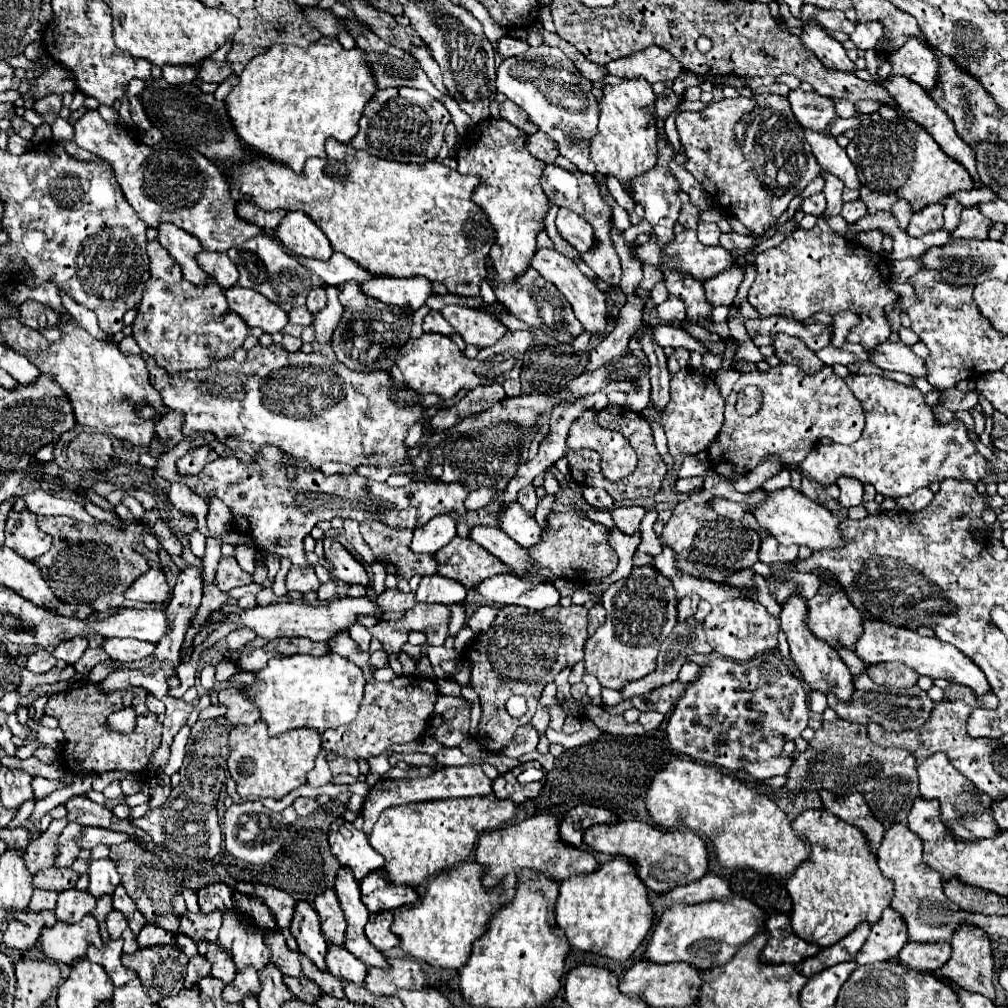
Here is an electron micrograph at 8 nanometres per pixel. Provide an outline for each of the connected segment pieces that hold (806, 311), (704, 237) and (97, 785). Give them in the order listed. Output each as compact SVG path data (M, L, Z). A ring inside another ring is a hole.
M825 172L825 182L823 194L827 198L827 210L817 218L815 228L797 228L781 242L781 246L769 248L757 256L757 278L751 286L751 306L757 308L761 316L787 314L795 316L795 320L805 320L815 312L827 312L831 316L841 310L857 312L861 324L851 328L847 342L873 348L889 338L891 326L885 318L885 306L897 302L897 294L887 288L889 280L885 280L889 276L889 262L883 254L875 254L857 242L843 240L831 230L827 218L841 212L843 182L829 172Z
M699 222L697 226L697 236L699 236L699 242L707 244L707 246L719 246L719 236L721 236L721 230L717 224L713 222Z
M127 771L107 772L107 774L103 774L103 776L97 776L97 778L93 780L93 790L97 790L97 792L103 792L103 788L105 788L105 786L109 786L109 784L111 784L113 780L116 779L122 780L132 775L134 774Z

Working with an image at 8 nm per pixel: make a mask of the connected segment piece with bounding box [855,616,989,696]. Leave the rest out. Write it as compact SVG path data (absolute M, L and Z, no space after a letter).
M867 616L863 618L863 632L859 634L859 638L855 642L855 654L867 666L881 664L881 662L901 662L901 664L913 668L921 676L929 676L933 680L945 678L949 682L965 684L965 686L973 688L973 692L977 696L989 692L989 684L987 684L983 672L963 652L959 652L953 644L941 642L939 638L925 638L925 636L917 634L915 630L893 626L889 622L881 622L875 618L867 618Z

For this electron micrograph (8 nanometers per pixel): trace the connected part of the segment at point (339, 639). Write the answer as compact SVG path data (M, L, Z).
M343 630L339 632L335 638L331 638L329 646L333 648L335 654L341 654L341 656L347 656L351 660L355 660L355 664L371 678L375 668L371 668L371 662L369 662L369 652L363 652L351 638L349 638L349 632Z

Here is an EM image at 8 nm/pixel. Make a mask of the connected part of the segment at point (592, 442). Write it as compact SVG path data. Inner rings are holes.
M595 410L583 412L571 426L567 446L569 448L591 448L601 454L603 476L611 482L629 476L637 468L637 456L627 438L619 432L605 430L595 422Z

